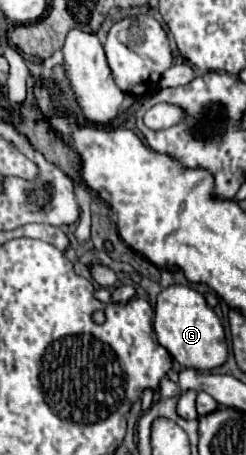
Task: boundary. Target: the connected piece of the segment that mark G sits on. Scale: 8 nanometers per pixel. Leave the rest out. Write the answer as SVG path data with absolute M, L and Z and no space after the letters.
M172 285L158 295L158 303L154 309L154 333L162 347L170 351L176 363L184 369L198 369L198 371L212 371L226 363L228 359L228 345L226 335L220 319L216 313L206 305L202 293L186 287L186 285Z

